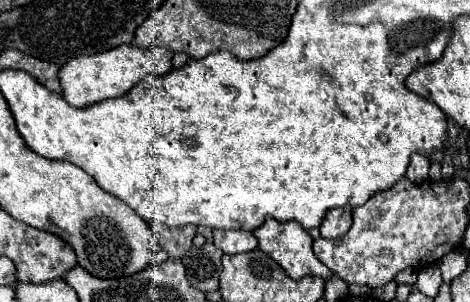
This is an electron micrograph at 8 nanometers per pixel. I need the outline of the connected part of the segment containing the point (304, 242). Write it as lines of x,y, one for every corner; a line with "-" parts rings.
268,218
260,228
254,230
254,236
258,238
258,248
264,254
268,254
274,262
278,262
292,280
298,280
306,274
316,274
316,276
322,276
324,280
332,276
332,272
314,256
312,236
300,224
296,224
294,220
292,222
278,222
274,218

